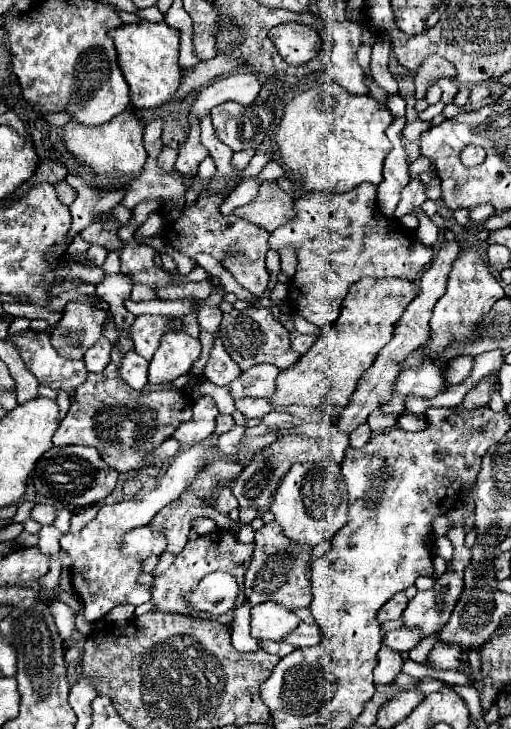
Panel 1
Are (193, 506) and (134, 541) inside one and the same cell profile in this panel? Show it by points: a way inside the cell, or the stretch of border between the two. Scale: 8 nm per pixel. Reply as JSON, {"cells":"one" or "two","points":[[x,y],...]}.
{"cells":"two","points":[[150,525],[150,527],[152,527],[153,530],[164,530],[167,539],[166,551]]}

